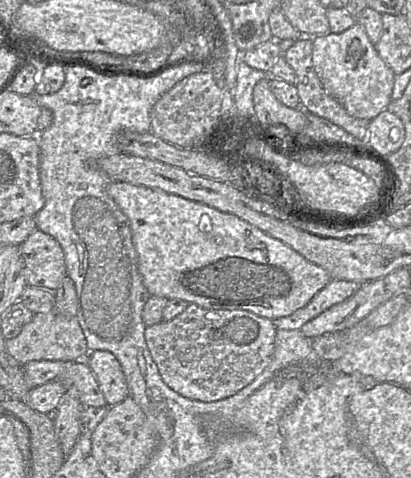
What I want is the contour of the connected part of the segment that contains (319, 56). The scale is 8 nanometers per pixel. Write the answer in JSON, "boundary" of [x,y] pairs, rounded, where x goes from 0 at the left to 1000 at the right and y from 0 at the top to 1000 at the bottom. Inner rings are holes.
{"boundary":[[[871,46],[832,69],[798,69],[762,77],[759,130],[791,190],[815,205],[852,243],[905,251],[929,232],[942,230],[954,211],[961,155],[922,117],[886,56]]]}

